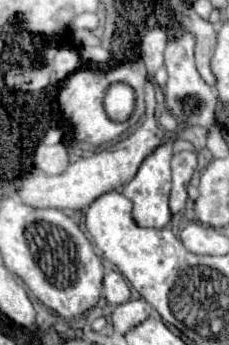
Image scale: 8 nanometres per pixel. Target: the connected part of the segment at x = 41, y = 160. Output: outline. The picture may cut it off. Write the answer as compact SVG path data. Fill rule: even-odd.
M40 143L34 151L34 165L42 169L46 175L60 175L68 167L66 147L62 143L52 147Z

